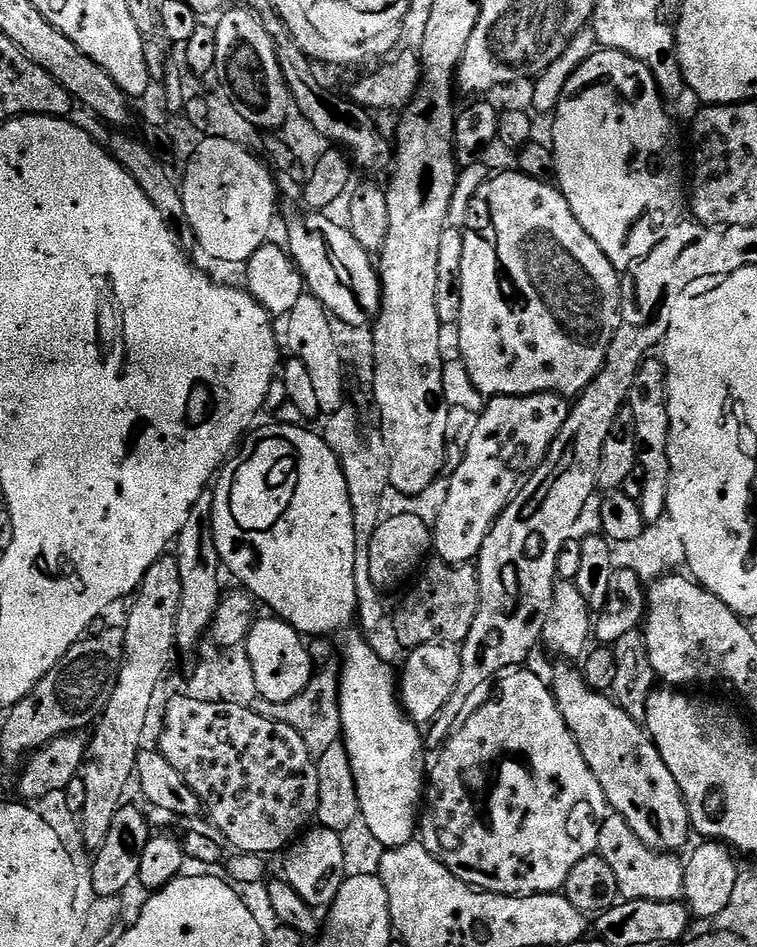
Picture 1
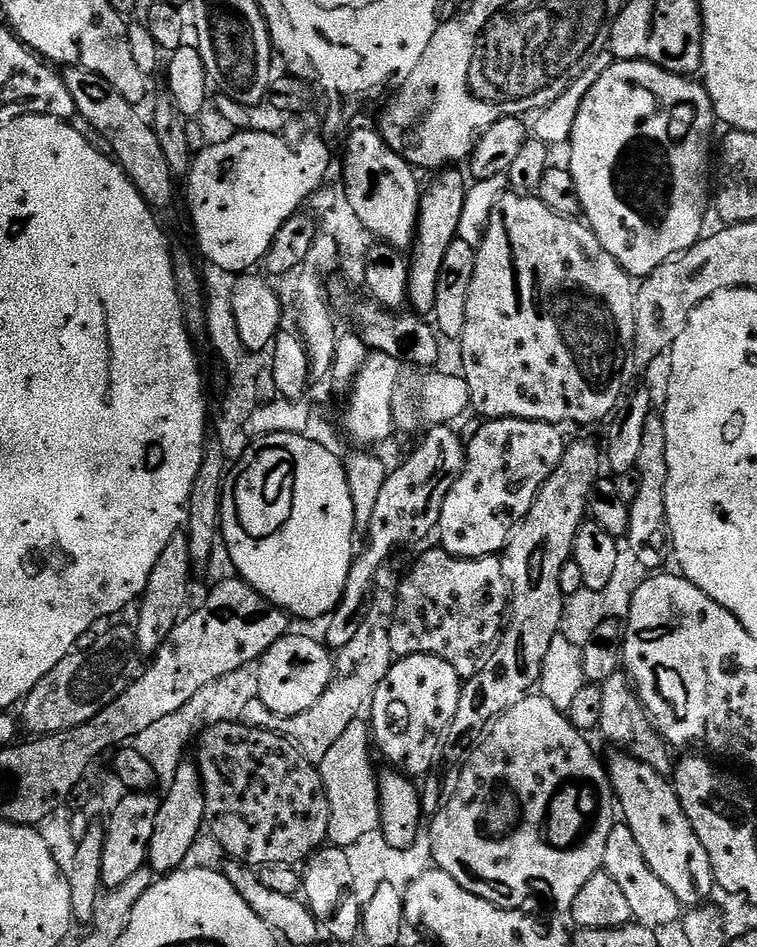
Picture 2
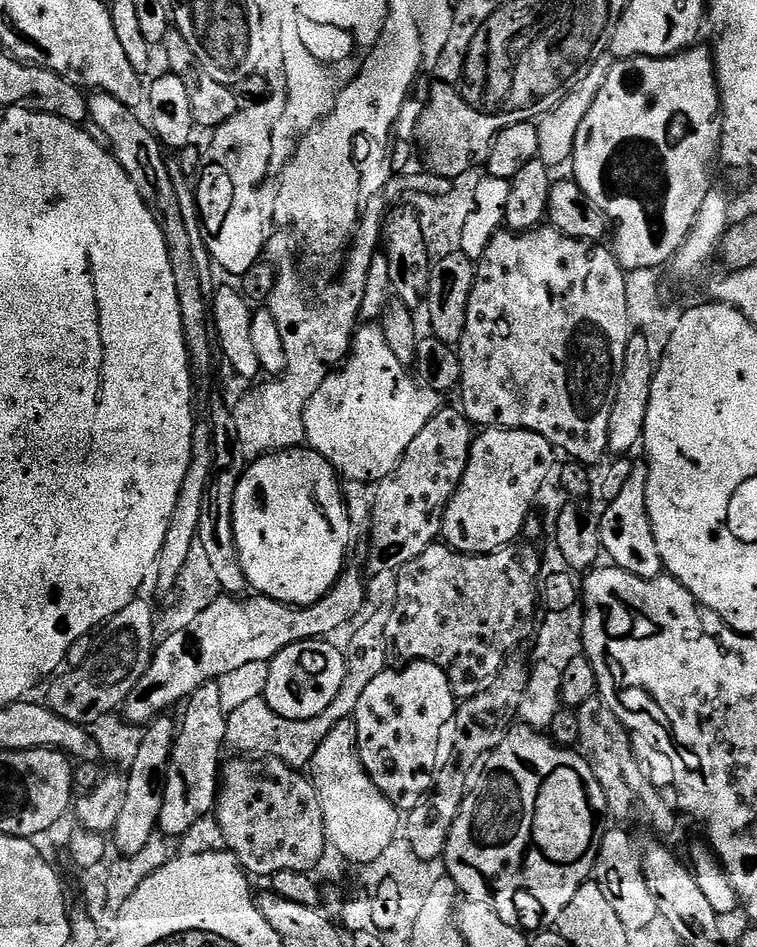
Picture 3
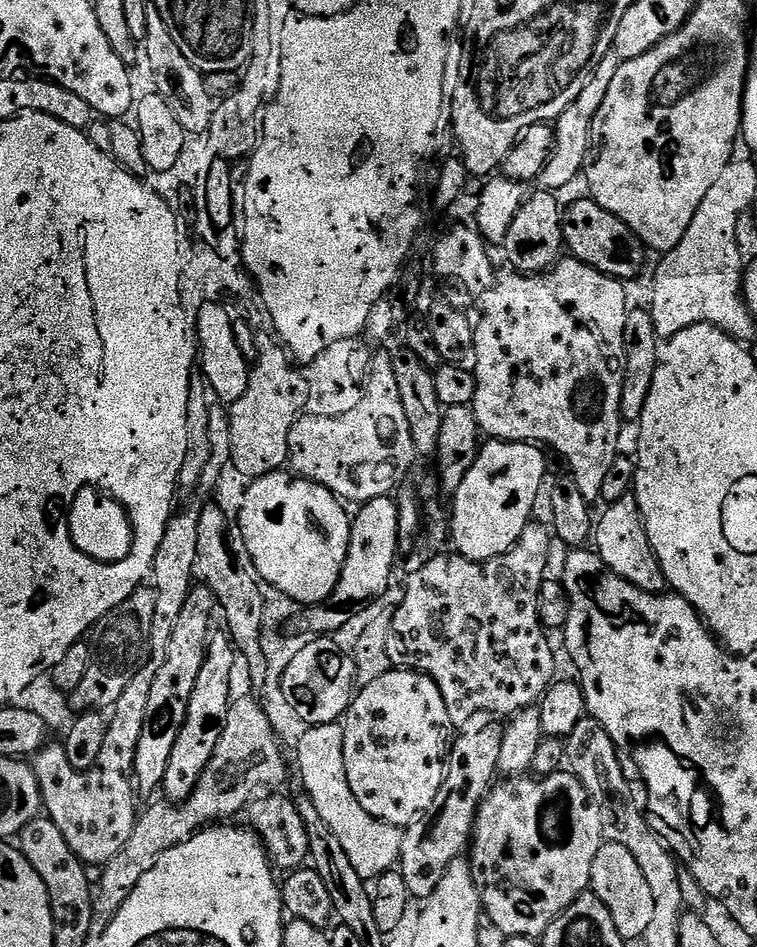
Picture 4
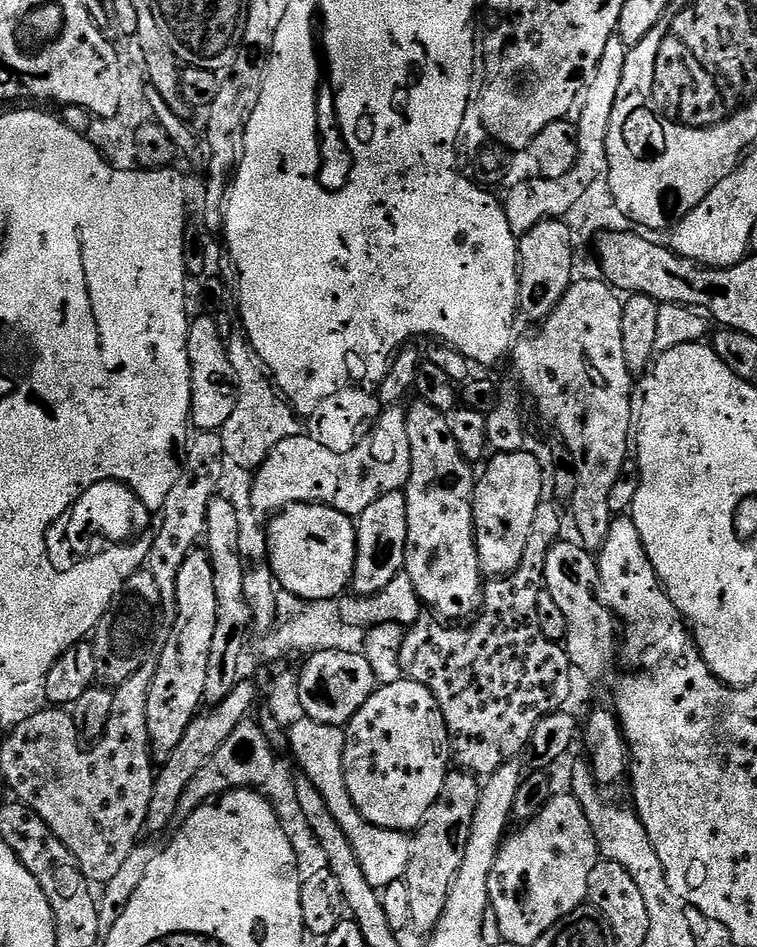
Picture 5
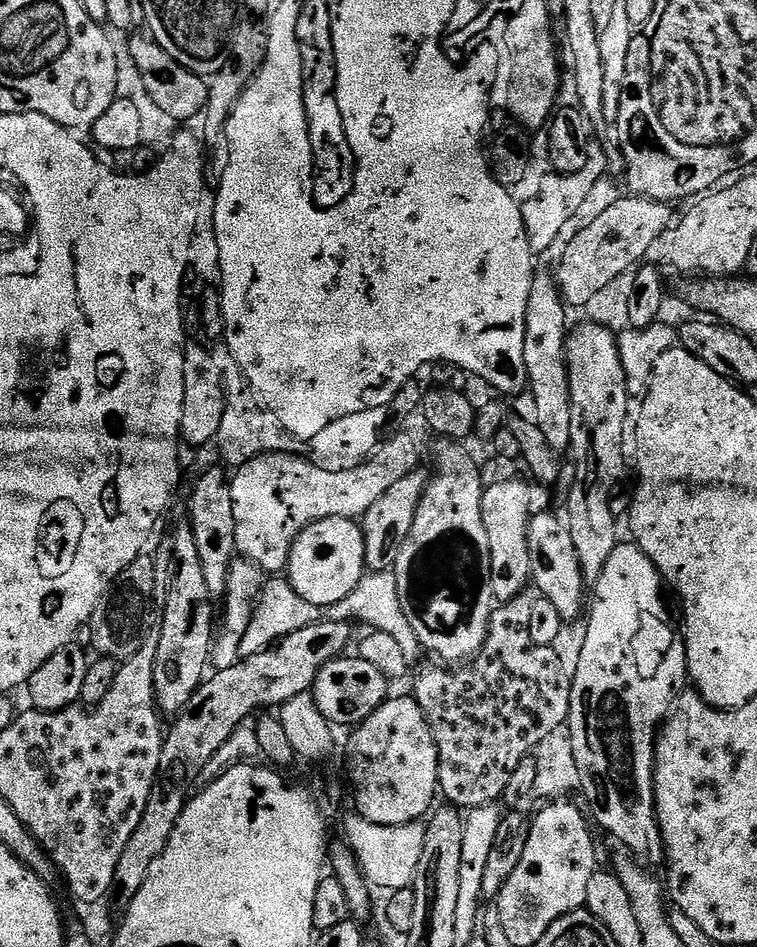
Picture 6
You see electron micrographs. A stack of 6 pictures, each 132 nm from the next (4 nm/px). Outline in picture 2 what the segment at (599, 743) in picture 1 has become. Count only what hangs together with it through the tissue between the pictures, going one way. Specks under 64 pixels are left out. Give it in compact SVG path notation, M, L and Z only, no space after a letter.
M631 754L616 756L608 768L612 792L620 803L622 823L632 835L646 866L671 890L676 899L687 902L695 894L696 876L692 873L692 856L700 856L702 849L692 832L675 787L654 769L636 760Z

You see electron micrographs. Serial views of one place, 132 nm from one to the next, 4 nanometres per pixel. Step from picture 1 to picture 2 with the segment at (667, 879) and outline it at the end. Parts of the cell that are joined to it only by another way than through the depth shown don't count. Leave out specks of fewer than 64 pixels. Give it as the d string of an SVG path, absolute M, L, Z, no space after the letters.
M616 822L612 833L608 836L608 841L604 844L602 868L610 878L614 878L618 890L622 890L622 898L626 900L626 906L630 906L632 920L635 923L645 924L653 930L664 927L667 929L681 917L681 901L677 900L675 894L660 881L658 874L654 874L650 866L646 866L632 835L628 833L623 823Z

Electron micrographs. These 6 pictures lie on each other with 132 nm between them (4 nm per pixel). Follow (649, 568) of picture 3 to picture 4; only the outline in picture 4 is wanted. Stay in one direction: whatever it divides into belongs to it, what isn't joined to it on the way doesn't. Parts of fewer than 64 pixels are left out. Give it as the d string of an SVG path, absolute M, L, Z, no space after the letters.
M629 492L603 510L605 512L594 528L594 548L604 559L605 568L636 588L653 594L663 593L666 588L664 571L650 546L650 538L645 532L644 520L641 518L641 510L635 495Z

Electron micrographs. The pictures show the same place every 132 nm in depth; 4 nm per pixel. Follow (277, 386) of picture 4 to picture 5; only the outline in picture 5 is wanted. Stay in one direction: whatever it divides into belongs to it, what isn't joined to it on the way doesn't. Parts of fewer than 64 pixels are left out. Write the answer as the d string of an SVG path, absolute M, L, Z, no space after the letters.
M237 334L233 340L231 337L228 344L228 355L231 356L233 365L239 366L238 395L234 414L230 414L230 418L224 423L219 435L224 443L226 457L233 459L238 466L255 470L264 463L270 450L274 450L274 446L278 446L278 442L301 435L301 421L294 415L288 401L277 397L273 381L265 375L261 365L256 362L244 364L247 362L248 356L250 360L253 355L252 345L249 344L247 336Z

